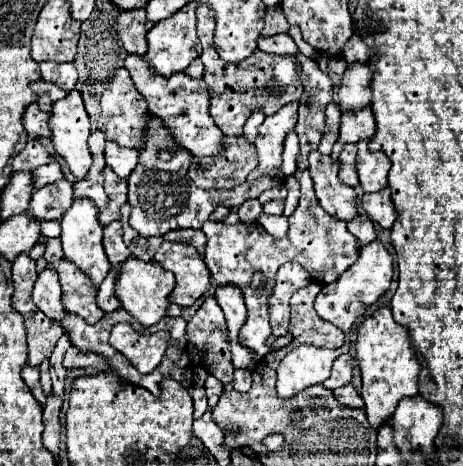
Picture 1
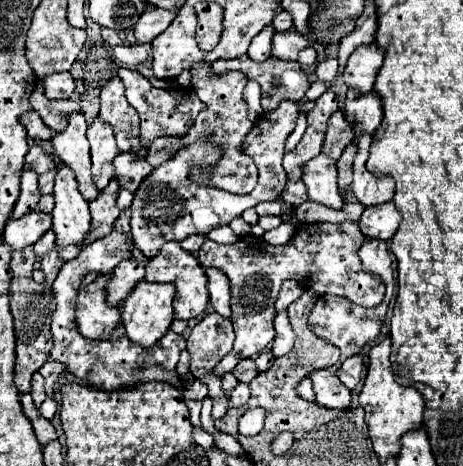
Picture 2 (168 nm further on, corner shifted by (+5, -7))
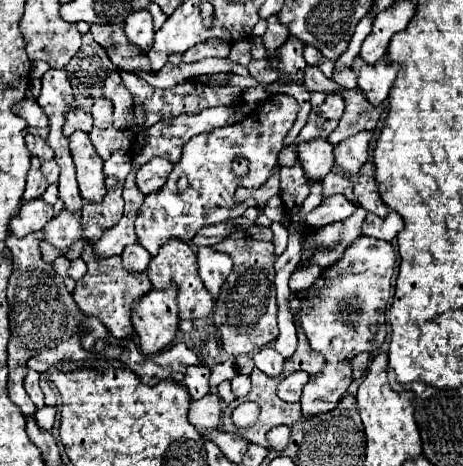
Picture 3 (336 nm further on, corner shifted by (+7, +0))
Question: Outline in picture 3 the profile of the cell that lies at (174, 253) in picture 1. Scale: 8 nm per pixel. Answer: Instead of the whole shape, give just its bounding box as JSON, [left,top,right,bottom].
[147,239,213,321]

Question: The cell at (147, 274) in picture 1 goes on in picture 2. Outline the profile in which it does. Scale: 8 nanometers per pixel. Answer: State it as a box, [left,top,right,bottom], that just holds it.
[121,280,175,348]

